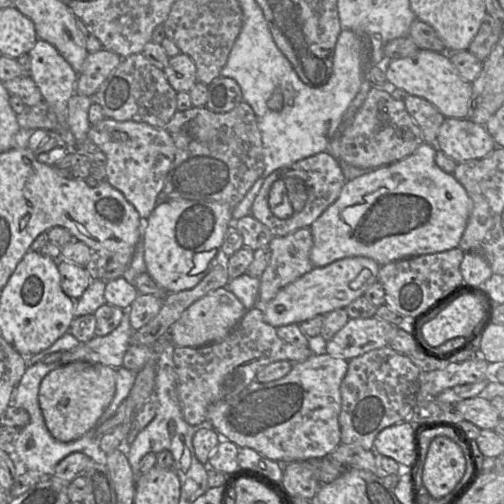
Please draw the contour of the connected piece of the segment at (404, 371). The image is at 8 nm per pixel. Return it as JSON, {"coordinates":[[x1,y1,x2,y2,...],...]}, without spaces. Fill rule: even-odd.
{"coordinates":[[385,346,352,358,340,386,341,443,373,450,376,436,386,427,409,420,415,405,422,370,406,355]]}

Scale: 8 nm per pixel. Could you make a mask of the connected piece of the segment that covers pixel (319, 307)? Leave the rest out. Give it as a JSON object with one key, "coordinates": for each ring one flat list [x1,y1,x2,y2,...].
{"coordinates":[[363,256,346,257,323,267,314,267,310,272,282,288,267,304,262,305,265,321,277,328,288,324,300,324,317,315,345,308,363,296,377,281,379,269,380,265,376,261]]}

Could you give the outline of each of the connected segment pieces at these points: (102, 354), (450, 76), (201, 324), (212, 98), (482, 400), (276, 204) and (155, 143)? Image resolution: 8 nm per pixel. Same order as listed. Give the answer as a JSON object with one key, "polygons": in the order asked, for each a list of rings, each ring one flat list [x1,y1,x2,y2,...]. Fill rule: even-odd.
{"polygons":[[[128,308,123,310,122,320,115,330,105,336,95,336,72,350,63,351,57,368,75,361,100,363,115,369,122,367,124,354,135,331,130,324]],[[420,49,416,54,406,58,385,60,382,66,389,84,404,90,409,95,427,100,445,118,465,119,468,117,472,84,460,77,450,61,449,53]],[[218,288,195,301,171,325,168,337,175,347,201,347,222,341,241,321,247,309,227,288]],[[219,76,207,86,206,108,215,113,226,113,243,101,238,83,228,77]],[[484,396,464,399,455,404,456,409,467,420,481,430,493,430,500,420,497,410]],[[320,152,273,171,261,186,250,215,264,224,273,236,285,236,311,224,339,196,346,179,337,161]],[[104,118,90,127,87,138,106,155,106,181,124,195,142,219,147,220,175,158,175,146,170,134,165,128,146,123]]]}

